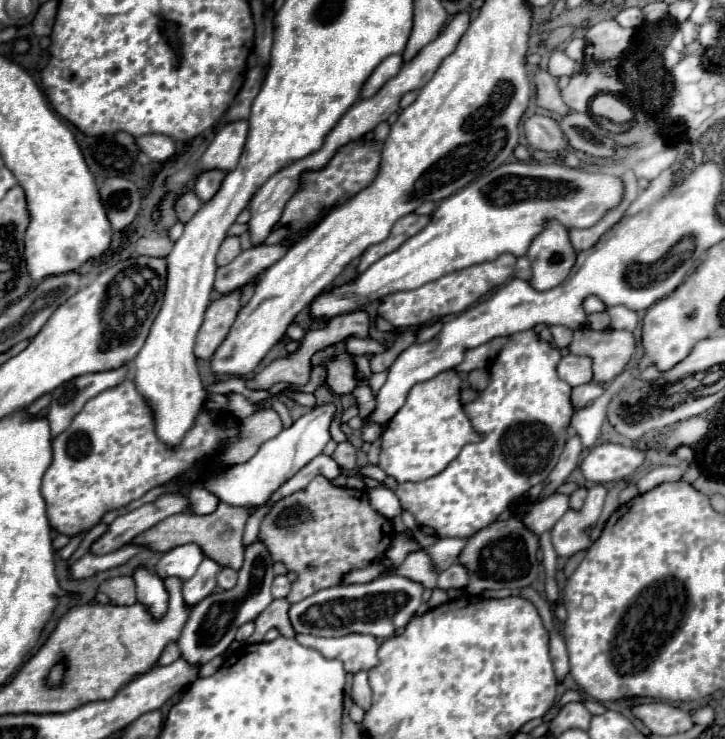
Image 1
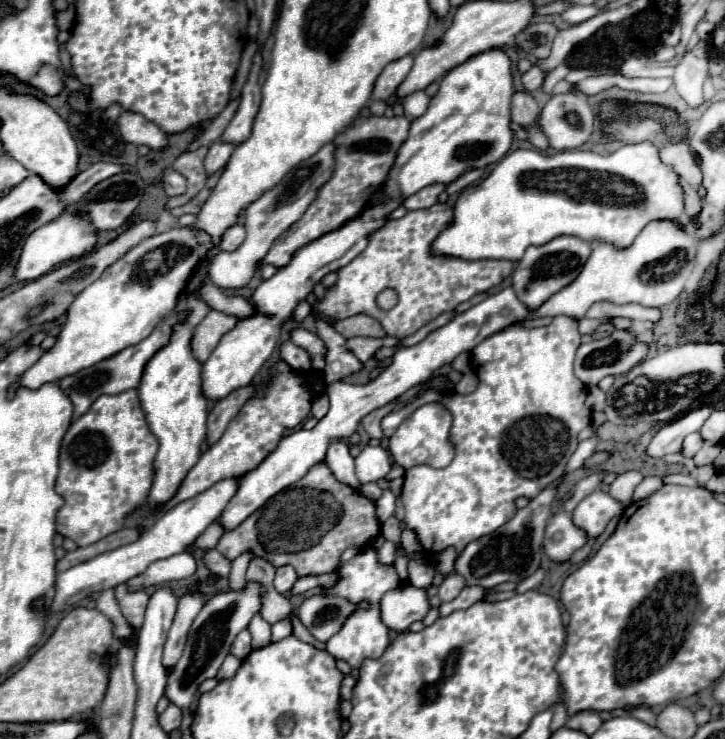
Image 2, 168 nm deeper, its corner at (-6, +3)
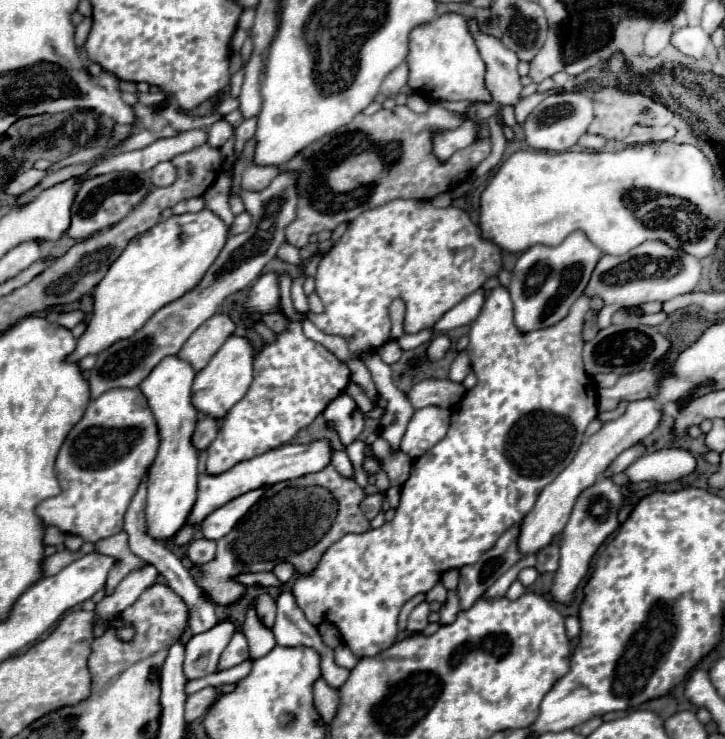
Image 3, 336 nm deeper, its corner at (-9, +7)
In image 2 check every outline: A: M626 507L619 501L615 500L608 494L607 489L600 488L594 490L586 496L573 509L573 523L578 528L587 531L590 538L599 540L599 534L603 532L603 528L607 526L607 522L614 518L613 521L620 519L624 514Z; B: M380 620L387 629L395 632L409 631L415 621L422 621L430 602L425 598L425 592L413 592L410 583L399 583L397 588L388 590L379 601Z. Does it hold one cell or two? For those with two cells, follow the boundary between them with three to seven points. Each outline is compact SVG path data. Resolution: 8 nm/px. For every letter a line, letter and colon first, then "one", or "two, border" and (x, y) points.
A: one
B: one

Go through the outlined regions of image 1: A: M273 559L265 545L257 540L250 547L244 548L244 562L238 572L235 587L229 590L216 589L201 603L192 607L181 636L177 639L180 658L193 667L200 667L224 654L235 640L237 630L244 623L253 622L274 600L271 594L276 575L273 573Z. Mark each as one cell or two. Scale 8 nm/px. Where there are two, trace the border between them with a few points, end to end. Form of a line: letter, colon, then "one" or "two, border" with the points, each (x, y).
A: one

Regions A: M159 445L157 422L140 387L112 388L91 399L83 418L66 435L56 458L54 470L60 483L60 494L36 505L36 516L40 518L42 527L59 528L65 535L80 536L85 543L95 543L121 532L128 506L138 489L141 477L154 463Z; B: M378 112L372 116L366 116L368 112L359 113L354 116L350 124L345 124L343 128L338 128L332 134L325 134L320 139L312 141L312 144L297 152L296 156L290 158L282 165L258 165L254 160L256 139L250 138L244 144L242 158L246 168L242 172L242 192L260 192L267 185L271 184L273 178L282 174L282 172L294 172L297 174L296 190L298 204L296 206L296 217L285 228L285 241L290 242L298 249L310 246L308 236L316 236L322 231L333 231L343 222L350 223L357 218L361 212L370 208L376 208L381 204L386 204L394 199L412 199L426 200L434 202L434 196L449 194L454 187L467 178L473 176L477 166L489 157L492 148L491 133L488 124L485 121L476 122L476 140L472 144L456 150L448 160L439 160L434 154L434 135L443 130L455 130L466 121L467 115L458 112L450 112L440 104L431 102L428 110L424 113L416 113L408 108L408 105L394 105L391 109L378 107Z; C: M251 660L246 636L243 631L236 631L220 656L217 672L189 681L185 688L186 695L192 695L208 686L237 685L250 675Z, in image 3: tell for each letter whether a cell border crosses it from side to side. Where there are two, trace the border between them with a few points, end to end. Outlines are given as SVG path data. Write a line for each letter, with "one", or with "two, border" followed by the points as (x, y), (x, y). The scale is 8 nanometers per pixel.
A: one
B: one
C: two, border (250, 661), (245, 659), (232, 667), (217, 671)

